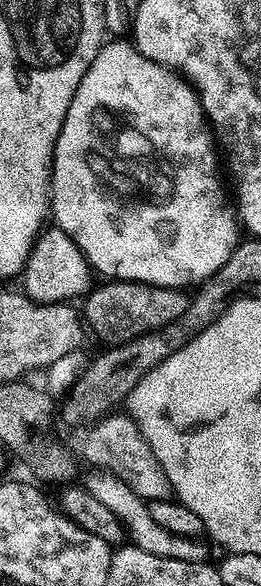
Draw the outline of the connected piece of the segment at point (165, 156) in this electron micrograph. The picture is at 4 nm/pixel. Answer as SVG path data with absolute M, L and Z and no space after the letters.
M115 38L115 39L112 39L112 40L115 40L115 41L113 41L113 42L112 42L112 44L111 44L111 41L110 41L110 42L107 42L107 43L104 43L104 45L103 45L103 47L102 47L102 48L100 48L100 50L99 50L99 53L98 53L98 54L97 54L97 58L93 58L93 62L92 62L92 63L91 63L91 65L90 65L90 66L89 66L89 70L85 70L85 78L81 78L81 82L80 82L80 83L79 83L79 85L78 85L78 86L77 86L77 94L73 94L73 102L69 102L69 114L65 114L65 122L64 122L64 123L63 123L63 125L62 125L62 126L61 126L61 134L60 134L60 135L59 135L59 137L58 137L58 138L57 138L57 142L56 142L56 143L55 143L55 153L54 153L54 154L53 154L53 166L52 166L52 167L51 167L51 210L50 210L50 215L51 215L51 216L52 216L52 217L53 217L53 220L54 220L54 223L55 223L55 224L56 224L56 225L57 225L57 226L58 226L58 227L59 227L59 228L60 228L60 230L61 230L61 231L62 231L62 232L64 232L64 233L65 233L65 234L69 234L69 238L73 238L73 242L74 242L74 243L75 243L75 244L76 244L76 246L78 246L78 247L79 247L79 249L80 249L80 250L81 250L81 254L82 254L82 255L83 255L83 257L85 257L85 259L87 259L87 262L88 262L88 264L90 264L90 265L91 265L91 267L92 267L92 269L94 269L94 271L95 271L95 272L96 272L96 273L98 273L98 275L99 275L99 272L100 272L100 274L101 274L101 275L103 275L103 278L110 278L110 279L112 279L112 280L136 280L136 281L137 281L137 282L141 282L141 283L142 283L142 284L156 284L156 285L157 285L157 286L165 286L165 287L166 287L166 288L181 288L181 289L184 289L184 290L187 290L187 289L190 289L190 288L191 288L191 287L192 287L192 286L198 286L198 285L200 285L200 284L202 284L202 283L203 283L203 281L204 281L204 280L208 280L208 279L209 279L209 277L210 277L210 276L212 276L212 275L213 275L213 274L214 274L214 273L215 273L215 272L216 272L216 271L217 271L217 270L221 270L221 266L225 266L225 262L226 262L226 261L227 261L227 259L228 259L228 258L229 258L229 254L233 254L233 250L234 250L234 249L235 249L235 248L236 248L236 247L237 247L237 245L238 245L238 244L239 244L239 243L240 243L240 242L241 242L241 235L240 235L240 236L239 236L239 232L240 232L240 233L241 233L241 221L240 221L240 219L239 219L239 217L238 217L238 215L237 215L237 208L236 208L236 205L235 205L235 204L234 204L234 203L233 203L233 200L232 200L232 197L231 197L231 196L230 196L230 195L229 195L229 192L228 192L228 196L229 196L229 197L227 197L227 192L226 192L226 190L225 190L225 189L223 189L223 180L222 180L222 178L221 178L221 177L219 177L219 160L218 160L218 158L217 158L217 157L215 157L215 148L216 148L216 152L217 152L217 140L216 140L216 137L215 137L215 136L214 136L214 135L213 135L213 129L212 129L212 127L211 127L211 125L210 125L210 123L209 123L209 121L208 121L208 119L207 119L207 115L206 115L206 114L205 114L205 113L203 113L203 104L202 104L202 102L201 102L201 101L200 101L200 100L199 100L199 93L198 93L198 92L196 92L196 91L195 91L195 89L194 89L194 87L192 87L192 85L191 85L191 84L190 84L190 83L188 83L188 81L187 81L187 80L186 80L186 79L184 79L184 77L183 77L183 76L182 76L182 75L180 75L180 73L178 73L178 72L176 72L176 71L175 71L175 69L174 69L174 68L166 68L166 67L165 67L165 66L164 66L164 64L158 64L158 63L157 63L157 62L153 62L153 61L152 61L152 60L150 60L150 59L149 59L149 58L145 58L145 54L141 54L141 53L140 53L140 52L139 52L139 51L137 51L137 50L136 50L136 49L135 49L135 45L134 45L134 43L132 43L132 41L131 41L131 40L130 40L130 39L127 39L127 38Z

